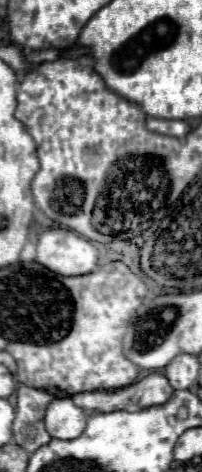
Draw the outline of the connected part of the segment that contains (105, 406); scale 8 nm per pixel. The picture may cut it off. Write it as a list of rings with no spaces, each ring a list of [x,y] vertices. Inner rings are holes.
[[[150,372],[148,376],[144,376],[142,380],[126,388],[120,388],[114,392],[82,392],[82,394],[74,394],[72,400],[76,406],[82,406],[82,410],[134,412],[134,410],[166,404],[172,394],[174,394],[174,388],[168,384],[168,380],[162,374]]]

